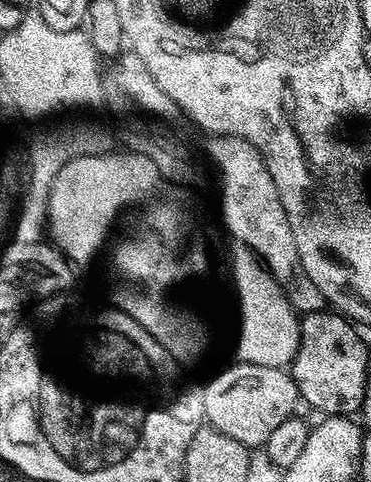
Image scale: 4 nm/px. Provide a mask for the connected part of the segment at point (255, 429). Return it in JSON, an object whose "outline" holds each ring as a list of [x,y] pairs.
{"outline":[[[236,361],[231,365],[211,376],[201,387],[205,423],[227,437],[235,437],[245,447],[264,448],[267,437],[298,414],[297,406],[303,403],[301,394],[288,370]]]}

